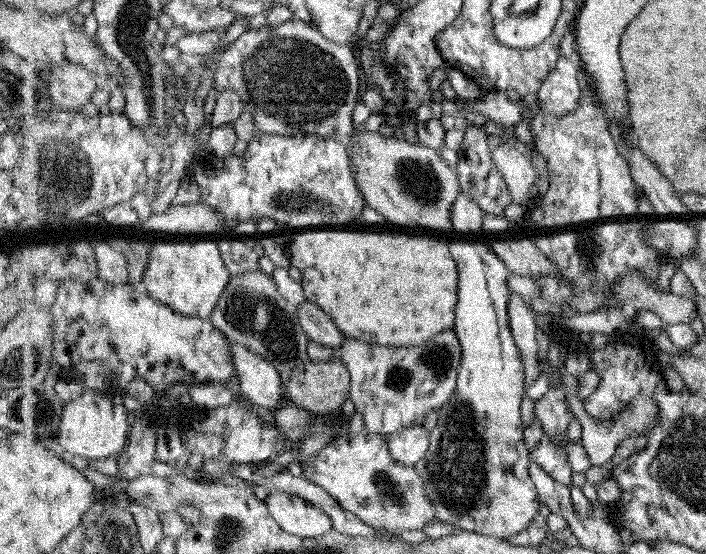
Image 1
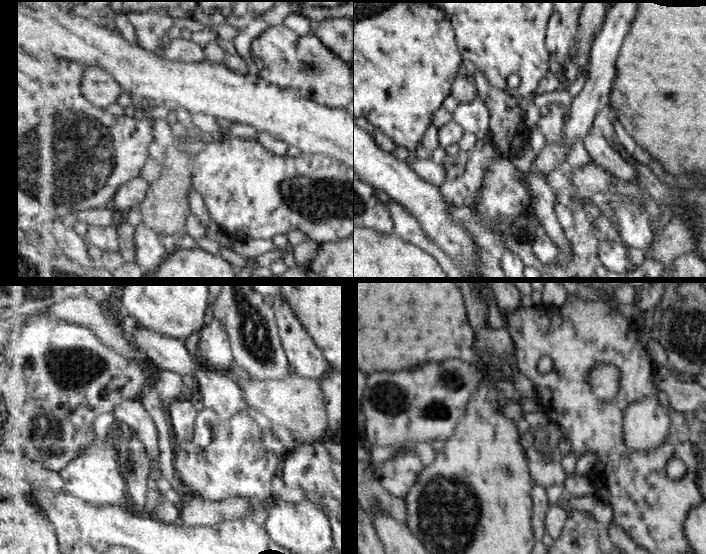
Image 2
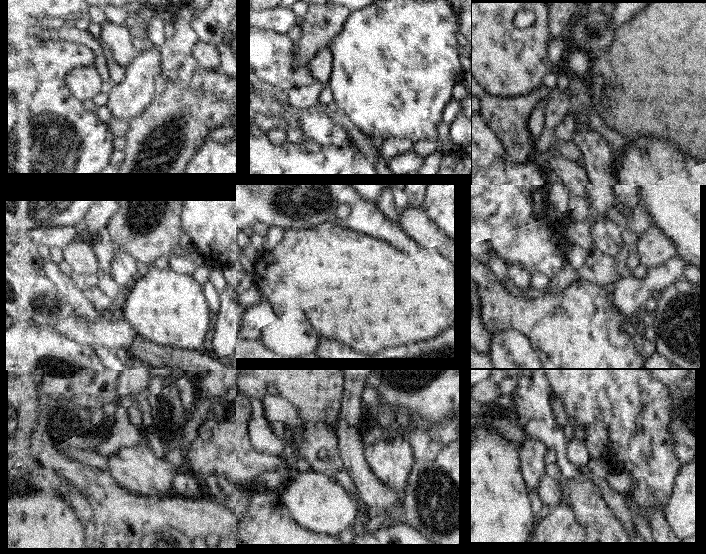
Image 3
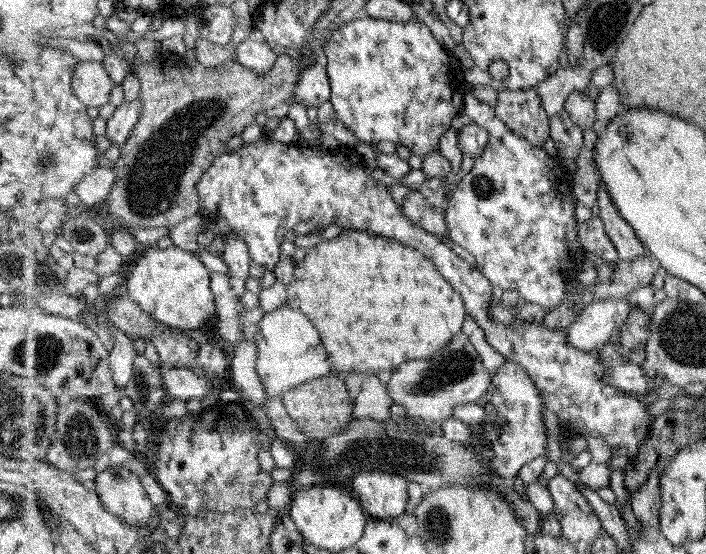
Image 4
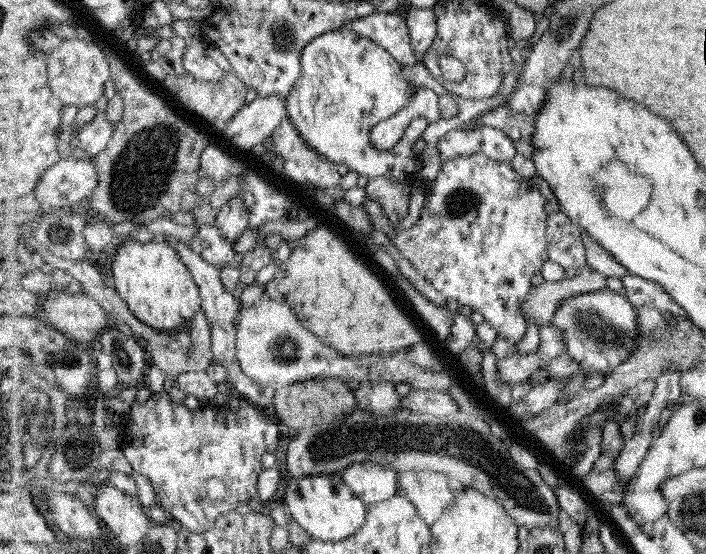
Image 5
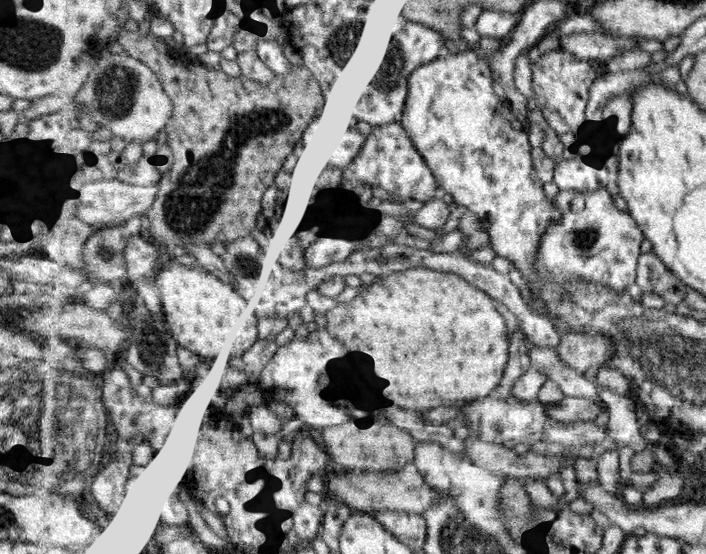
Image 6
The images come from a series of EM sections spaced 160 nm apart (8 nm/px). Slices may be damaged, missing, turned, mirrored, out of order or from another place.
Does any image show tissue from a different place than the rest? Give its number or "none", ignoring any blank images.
none

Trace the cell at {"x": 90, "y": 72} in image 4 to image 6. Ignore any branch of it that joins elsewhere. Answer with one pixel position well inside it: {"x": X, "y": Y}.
{"x": 127, "y": 95}

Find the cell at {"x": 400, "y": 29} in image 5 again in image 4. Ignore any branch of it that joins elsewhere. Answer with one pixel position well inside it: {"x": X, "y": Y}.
{"x": 389, "y": 7}

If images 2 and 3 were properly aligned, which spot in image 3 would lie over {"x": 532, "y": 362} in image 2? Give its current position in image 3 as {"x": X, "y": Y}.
{"x": 534, "y": 350}

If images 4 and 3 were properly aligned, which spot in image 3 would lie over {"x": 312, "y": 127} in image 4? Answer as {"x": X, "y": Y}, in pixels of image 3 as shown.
{"x": 314, "y": 121}

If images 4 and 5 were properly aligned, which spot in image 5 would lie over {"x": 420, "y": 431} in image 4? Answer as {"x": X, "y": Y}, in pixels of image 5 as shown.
{"x": 417, "y": 411}

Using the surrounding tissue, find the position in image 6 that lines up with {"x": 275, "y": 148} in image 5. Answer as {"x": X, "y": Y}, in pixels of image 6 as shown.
{"x": 380, "y": 162}

